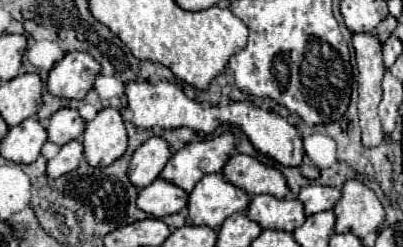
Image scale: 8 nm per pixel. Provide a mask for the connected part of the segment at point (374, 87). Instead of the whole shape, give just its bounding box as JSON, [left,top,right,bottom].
[353,31,385,147]

